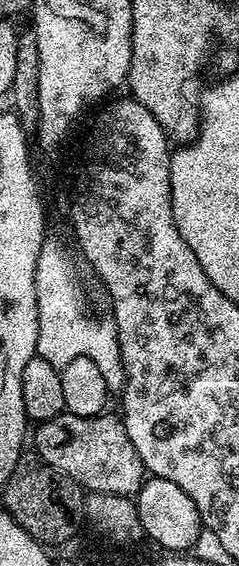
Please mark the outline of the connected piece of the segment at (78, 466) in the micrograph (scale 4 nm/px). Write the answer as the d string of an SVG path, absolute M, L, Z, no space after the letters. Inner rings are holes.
M65 411L35 430L35 453L41 461L74 480L89 493L135 497L146 481L146 471L134 444L126 435L123 421L116 415L80 417Z

